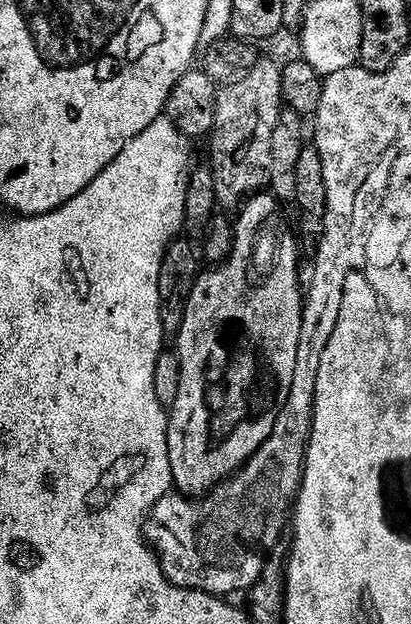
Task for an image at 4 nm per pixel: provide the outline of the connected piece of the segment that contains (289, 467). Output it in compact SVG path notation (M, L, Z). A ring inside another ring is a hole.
M327 243L314 261L314 278L311 279L310 285L308 281L302 303L302 342L296 351L296 371L290 394L276 419L276 427L270 438L246 460L246 464L230 480L223 481L206 496L191 499L185 493L171 491L150 508L150 514L146 516L144 536L158 554L164 575L176 587L215 595L245 594L260 579L270 552L283 540L282 532L285 529L287 532L292 502L297 498L302 483L302 471L306 464L306 440L309 439L314 424L314 396L320 359L322 352L328 347L328 339L332 339L332 331L336 331L336 323L340 319L340 303L344 303L344 283L351 272L346 268L343 257L341 248Z

